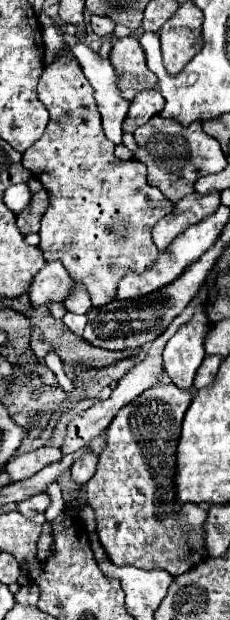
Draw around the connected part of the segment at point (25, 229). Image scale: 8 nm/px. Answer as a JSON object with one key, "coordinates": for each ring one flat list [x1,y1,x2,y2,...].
{"coordinates":[[31,179,29,181,29,189,31,189,31,203,29,203,29,207,25,209,25,211,21,211,19,213,19,217,17,217,17,227,19,227,19,231,23,233,23,235,27,235,27,233,37,233,39,231,39,223,41,223,41,219,43,219,43,215,45,215,45,211,47,211,47,207,49,207,49,199,47,199,47,191,45,191,45,187,39,183,39,179]]}

